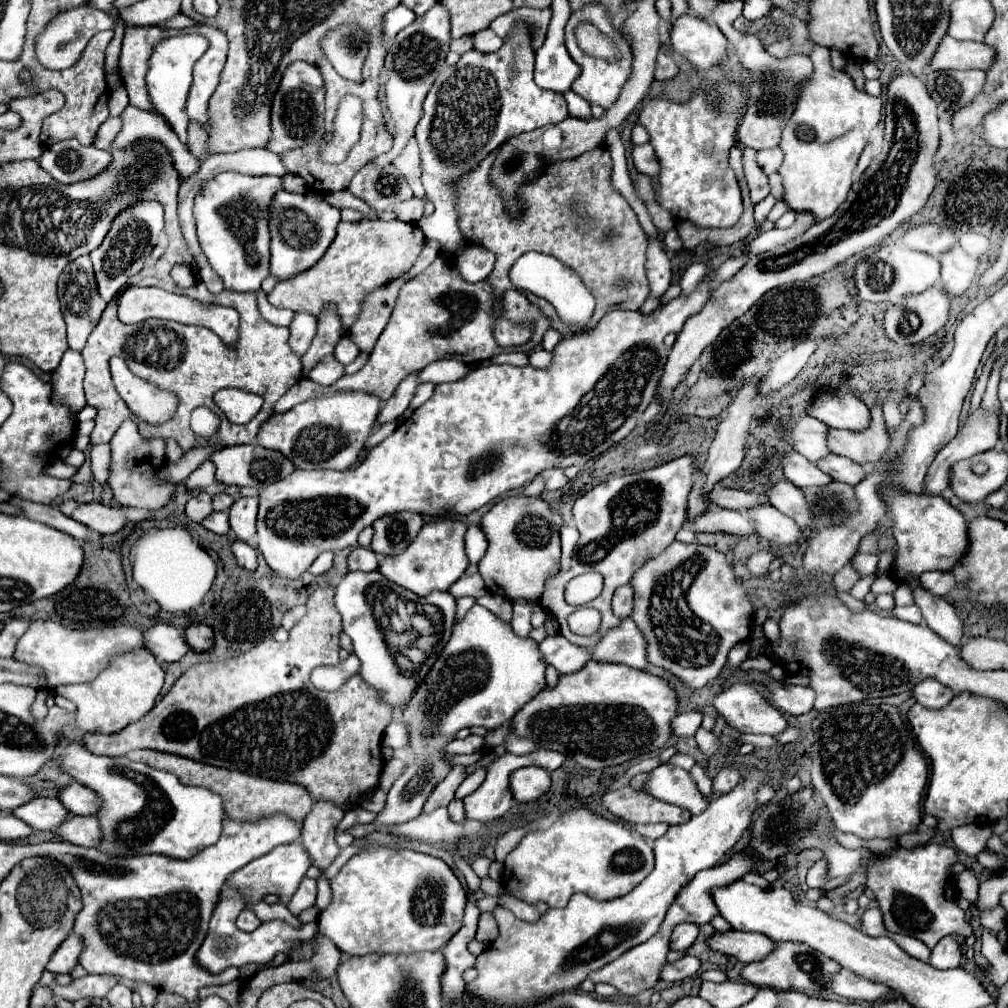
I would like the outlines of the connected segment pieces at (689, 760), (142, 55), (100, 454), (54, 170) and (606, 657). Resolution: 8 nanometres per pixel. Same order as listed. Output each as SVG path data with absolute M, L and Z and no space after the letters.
M674 754L668 762L664 762L664 764L672 764L672 766L680 766L680 768L684 768L684 770L690 770L694 764L696 764L696 760L692 758L692 756L688 756L688 754Z
M130 26L124 32L120 54L120 78L128 90L130 104L136 108L160 114L150 102L145 77L152 46L168 36L170 30L158 26Z
M98 444L92 448L92 474L98 482L106 482L106 476L110 474L110 446L108 444Z
M64 140L44 148L40 166L60 184L76 184L98 176L112 164L108 150L82 146L78 140Z
M624 618L620 626L612 628L598 644L592 648L592 658L598 662L616 662L630 668L644 670L646 660L646 640L636 628L632 618Z

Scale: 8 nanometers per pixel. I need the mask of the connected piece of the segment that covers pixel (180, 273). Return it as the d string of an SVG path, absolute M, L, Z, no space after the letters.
M174 266L172 268L172 278L178 286L192 286L196 282L196 276L190 266Z

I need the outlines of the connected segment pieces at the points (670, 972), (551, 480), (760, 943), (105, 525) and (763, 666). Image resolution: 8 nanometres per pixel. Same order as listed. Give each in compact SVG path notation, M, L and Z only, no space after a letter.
M684 956L676 962L668 962L662 966L662 972L660 972L660 978L666 980L666 982L680 982L684 978L690 978L698 972L700 968L700 960L694 958L694 956Z
M550 468L550 470L542 472L540 476L544 478L546 490L558 490L558 488L562 488L568 482L566 476L564 476L564 472L562 472L562 468Z
M740 930L714 934L708 944L718 952L734 956L742 964L764 960L776 948L776 944L768 936L754 932L740 932Z
M64 500L58 508L66 516L78 520L80 524L86 524L90 530L94 530L98 534L114 534L126 524L122 508L104 506L100 502L80 504L76 500Z
M764 654L764 656L758 656L758 658L748 658L742 666L740 666L740 670L762 670L762 672L768 672L770 668L774 666L774 662Z

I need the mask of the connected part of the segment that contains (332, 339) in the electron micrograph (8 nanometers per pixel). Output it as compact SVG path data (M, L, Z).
M330 304L330 308L326 308L326 312L322 312L322 316L318 316L316 336L314 336L308 352L301 358L304 376L320 362L320 358L334 352L334 346L338 344L338 340L342 336L344 336L344 332L342 332L342 322L340 322L338 310L334 308L334 304Z

